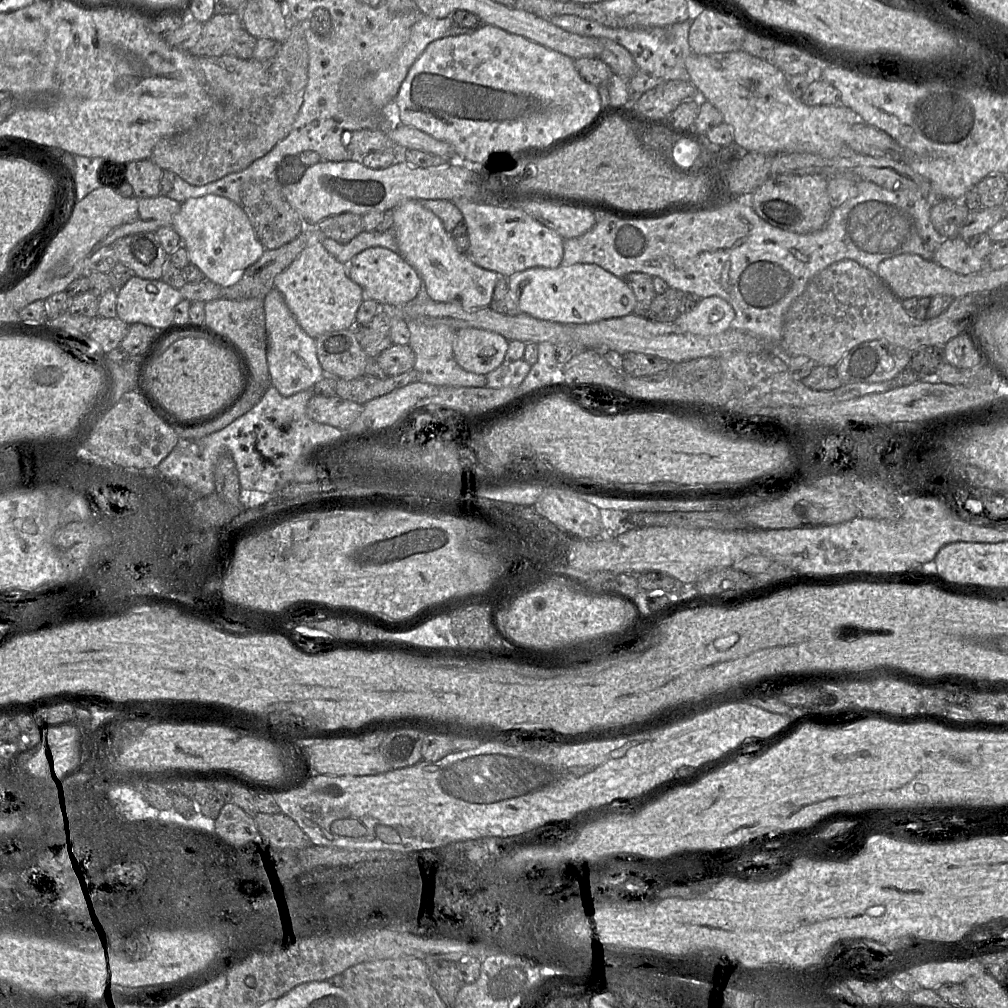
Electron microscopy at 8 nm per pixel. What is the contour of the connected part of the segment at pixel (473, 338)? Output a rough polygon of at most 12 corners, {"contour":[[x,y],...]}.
{"contour":[[478,328],[454,335],[465,371],[486,375],[503,364],[509,341]]}

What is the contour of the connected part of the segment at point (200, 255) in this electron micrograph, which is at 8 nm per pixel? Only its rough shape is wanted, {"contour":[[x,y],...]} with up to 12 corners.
{"contour":[[187,199],[172,226],[220,287],[266,250],[242,206]]}

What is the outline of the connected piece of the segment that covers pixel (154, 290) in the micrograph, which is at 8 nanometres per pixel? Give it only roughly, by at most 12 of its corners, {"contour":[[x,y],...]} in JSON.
{"contour":[[134,275],[117,290],[117,317],[158,330],[180,290]]}

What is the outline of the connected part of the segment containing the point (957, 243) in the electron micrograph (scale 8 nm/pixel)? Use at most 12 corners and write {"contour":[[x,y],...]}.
{"contour":[[944,238],[933,261],[962,275],[987,265],[967,240]]}

